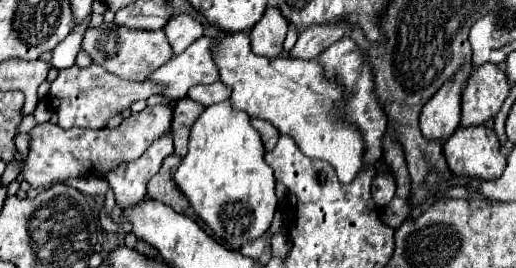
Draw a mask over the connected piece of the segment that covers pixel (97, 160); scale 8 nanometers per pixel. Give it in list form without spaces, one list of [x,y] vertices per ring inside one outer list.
[[[154,105],[146,107],[140,113],[132,113],[130,117],[122,119],[122,123],[114,129],[62,129],[60,125],[54,125],[50,121],[38,123],[30,133],[30,149],[28,157],[22,163],[20,175],[24,181],[30,183],[34,189],[48,187],[52,183],[64,181],[64,179],[76,179],[86,175],[106,177],[110,169],[132,163],[138,159],[156,139],[160,139],[164,133],[170,131],[172,125],[172,107],[170,105]]]

